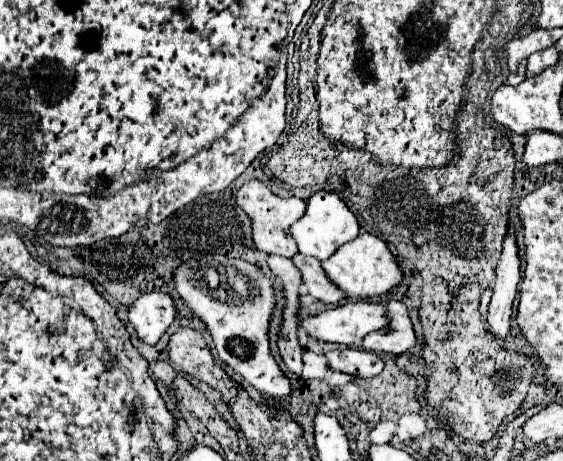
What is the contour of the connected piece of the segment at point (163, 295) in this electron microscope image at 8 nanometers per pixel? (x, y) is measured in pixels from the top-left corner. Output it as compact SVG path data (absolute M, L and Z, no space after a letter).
M167 292L143 294L135 304L129 306L129 322L135 326L139 338L151 346L161 340L175 316L177 308Z

